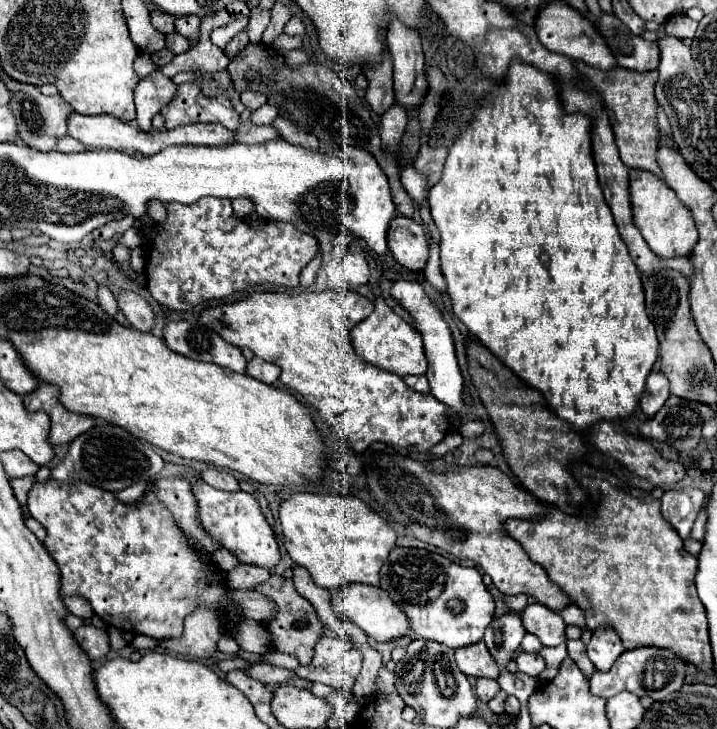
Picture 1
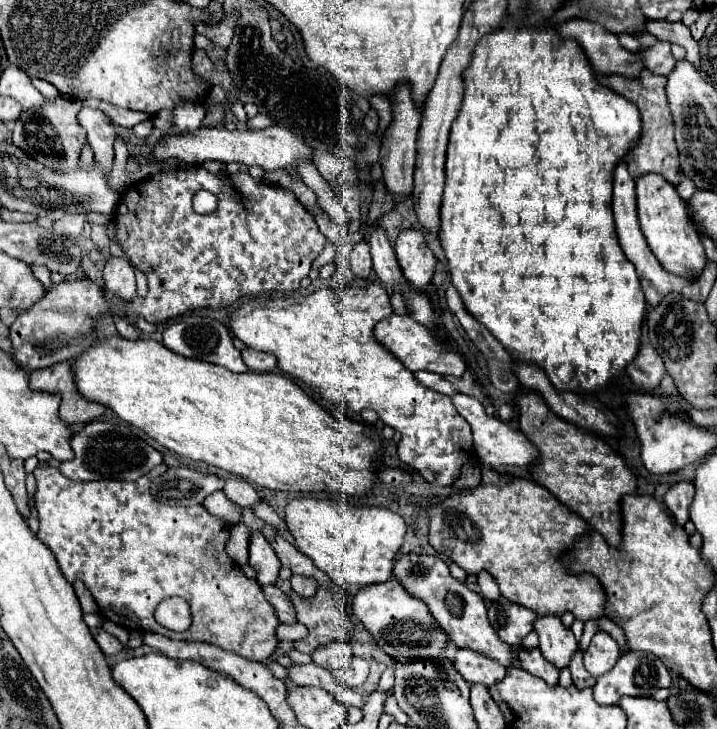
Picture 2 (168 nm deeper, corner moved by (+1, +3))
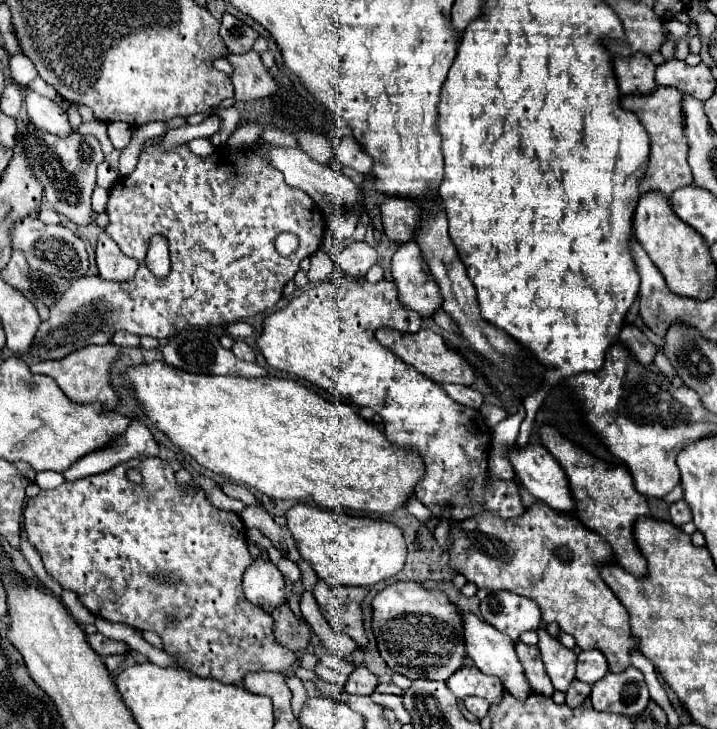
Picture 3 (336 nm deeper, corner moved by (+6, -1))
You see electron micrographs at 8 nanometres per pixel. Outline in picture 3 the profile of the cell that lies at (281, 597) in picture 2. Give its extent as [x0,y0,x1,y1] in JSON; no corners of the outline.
[271,604,313,652]

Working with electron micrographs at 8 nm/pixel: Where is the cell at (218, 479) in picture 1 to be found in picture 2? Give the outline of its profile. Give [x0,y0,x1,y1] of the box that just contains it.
[224,478,260,508]

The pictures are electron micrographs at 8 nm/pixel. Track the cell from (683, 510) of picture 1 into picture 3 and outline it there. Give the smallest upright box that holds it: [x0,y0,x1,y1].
[669,500,693,526]

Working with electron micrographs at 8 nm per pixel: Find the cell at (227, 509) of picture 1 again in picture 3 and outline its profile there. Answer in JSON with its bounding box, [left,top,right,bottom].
[243,558,285,614]

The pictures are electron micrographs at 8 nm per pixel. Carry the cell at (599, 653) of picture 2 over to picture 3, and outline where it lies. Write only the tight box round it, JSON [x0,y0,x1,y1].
[577,650,609,684]

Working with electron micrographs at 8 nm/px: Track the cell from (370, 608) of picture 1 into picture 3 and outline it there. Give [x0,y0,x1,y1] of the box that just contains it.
[373,582,467,682]

